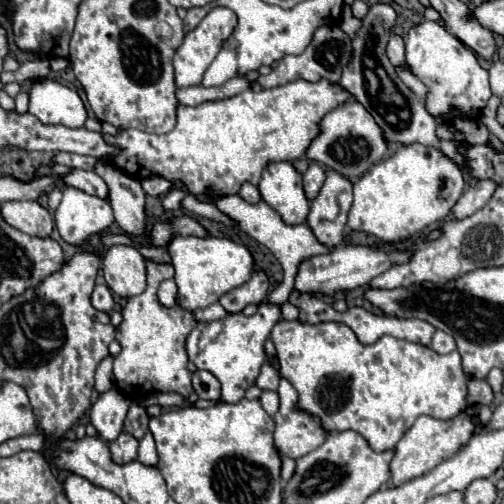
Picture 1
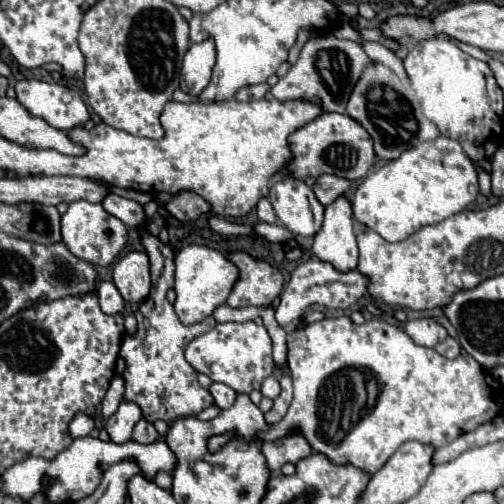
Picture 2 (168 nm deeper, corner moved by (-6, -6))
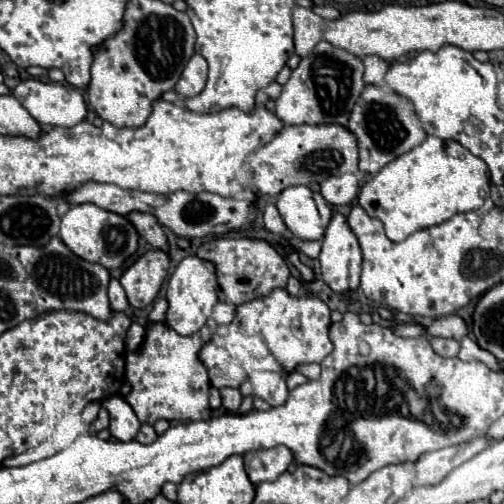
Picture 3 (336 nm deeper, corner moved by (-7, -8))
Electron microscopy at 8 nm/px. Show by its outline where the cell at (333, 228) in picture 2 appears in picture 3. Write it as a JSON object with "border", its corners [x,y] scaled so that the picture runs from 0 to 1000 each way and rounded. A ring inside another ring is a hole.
{"border":[[[661,425],[633,504],[637,548],[645,563],[669,583],[696,583],[712,571],[716,500],[688,437],[677,425]]]}

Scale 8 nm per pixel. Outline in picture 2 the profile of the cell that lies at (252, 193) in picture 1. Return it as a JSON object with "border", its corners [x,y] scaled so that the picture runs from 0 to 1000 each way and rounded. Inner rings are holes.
{"border":[[[516,393],[512,405],[508,405],[508,417],[512,417],[512,433],[520,440],[532,440],[532,444],[544,444],[548,440],[548,425],[544,425],[544,413],[532,401],[532,393]]]}

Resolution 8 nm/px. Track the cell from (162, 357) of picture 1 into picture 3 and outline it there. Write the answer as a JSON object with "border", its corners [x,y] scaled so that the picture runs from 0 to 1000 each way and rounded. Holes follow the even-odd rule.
{"border":[[[415,635],[391,663],[355,667],[327,643],[304,643],[292,655],[284,690],[256,698],[248,710],[248,746],[264,766],[248,790],[284,841],[304,845],[312,833],[355,837],[355,833],[411,833],[419,829],[415,810],[415,742],[395,714],[395,694],[419,679],[431,643]]]}

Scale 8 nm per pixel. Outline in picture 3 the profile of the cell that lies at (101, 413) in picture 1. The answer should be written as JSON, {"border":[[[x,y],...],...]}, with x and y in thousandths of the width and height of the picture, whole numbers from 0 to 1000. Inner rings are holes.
{"border":[[[236,782],[220,786],[220,790],[204,794],[200,806],[216,817],[216,833],[220,833],[216,857],[224,869],[232,869],[240,877],[256,877],[272,865],[280,837],[244,786],[236,786]]]}

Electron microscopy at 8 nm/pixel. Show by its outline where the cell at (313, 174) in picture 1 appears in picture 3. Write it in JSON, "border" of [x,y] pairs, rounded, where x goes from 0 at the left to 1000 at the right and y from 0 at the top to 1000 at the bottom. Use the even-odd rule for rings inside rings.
{"border":[[[681,345],[681,349],[657,349],[637,365],[637,389],[661,405],[692,405],[712,381],[712,361],[704,345]]]}

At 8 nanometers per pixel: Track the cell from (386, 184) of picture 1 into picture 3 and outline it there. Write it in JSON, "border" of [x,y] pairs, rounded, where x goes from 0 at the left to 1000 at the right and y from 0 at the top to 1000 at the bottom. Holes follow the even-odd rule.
{"border":[[[847,270],[831,290],[772,321],[712,381],[712,405],[760,440],[768,472],[796,480],[827,456],[867,448],[903,425],[954,417],[970,389],[966,325],[903,278]]]}

